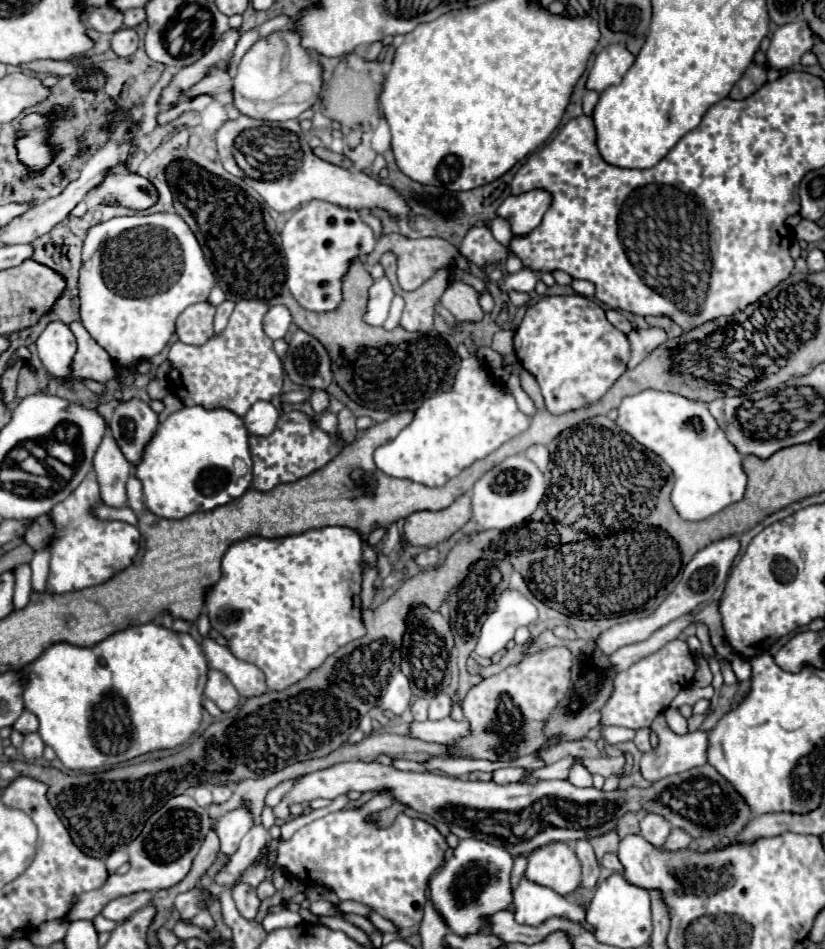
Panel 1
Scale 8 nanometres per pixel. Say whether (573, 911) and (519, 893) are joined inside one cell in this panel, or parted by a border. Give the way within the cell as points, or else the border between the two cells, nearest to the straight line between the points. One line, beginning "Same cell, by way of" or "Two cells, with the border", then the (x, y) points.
Same cell, by way of (520, 894)

